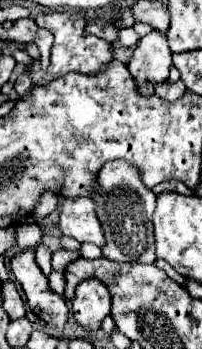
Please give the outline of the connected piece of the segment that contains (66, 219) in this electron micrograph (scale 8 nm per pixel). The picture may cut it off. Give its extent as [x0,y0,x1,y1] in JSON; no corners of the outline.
[58,198,104,246]

